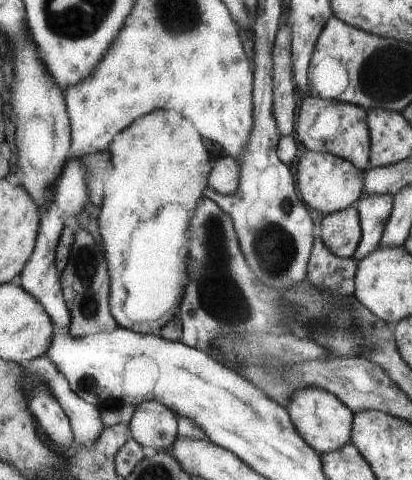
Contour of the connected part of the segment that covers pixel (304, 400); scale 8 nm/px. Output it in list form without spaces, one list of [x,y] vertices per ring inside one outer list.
[[[308,387],[308,389],[296,391],[286,409],[288,409],[288,415],[290,415],[298,435],[308,443],[308,447],[312,447],[312,451],[326,455],[326,453],[338,451],[340,447],[350,443],[354,411],[348,409],[340,399],[336,399],[336,395],[322,391],[322,389]]]

